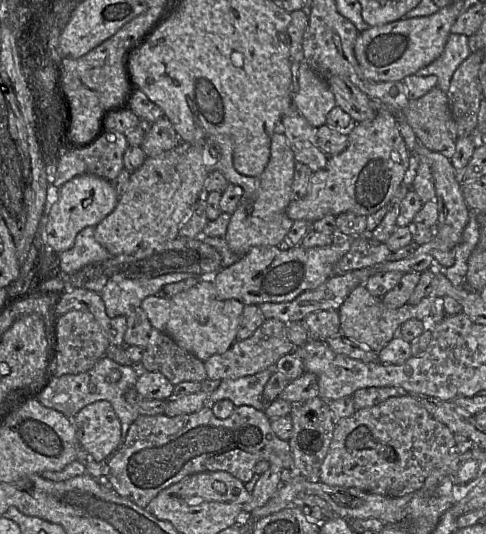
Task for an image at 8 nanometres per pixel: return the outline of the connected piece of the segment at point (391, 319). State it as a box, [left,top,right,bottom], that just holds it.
[338,285,435,352]

